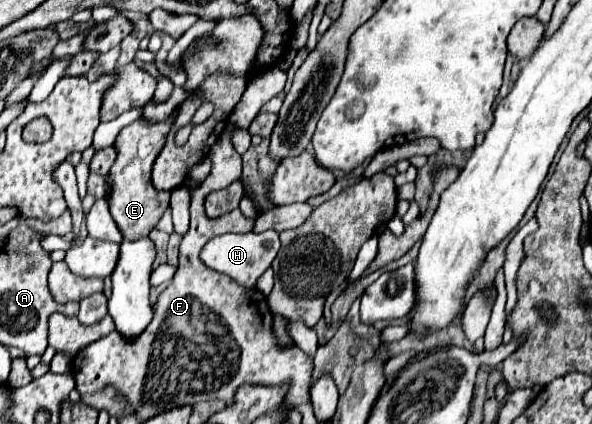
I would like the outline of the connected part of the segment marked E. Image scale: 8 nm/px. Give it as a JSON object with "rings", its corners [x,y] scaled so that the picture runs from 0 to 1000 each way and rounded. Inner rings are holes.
{"rings":[[[291,274],[267,288],[267,292],[250,292],[247,283],[230,283],[226,292],[213,297],[199,325],[196,325],[196,358],[199,373],[182,410],[182,429],[189,439],[189,467],[186,467],[186,505],[193,524],[199,528],[206,557],[213,566],[233,566],[253,552],[253,542],[267,528],[280,491],[287,486],[287,453],[280,448],[264,448],[253,429],[253,401],[257,382],[267,368],[267,358],[277,344],[280,316],[291,297]]]}

